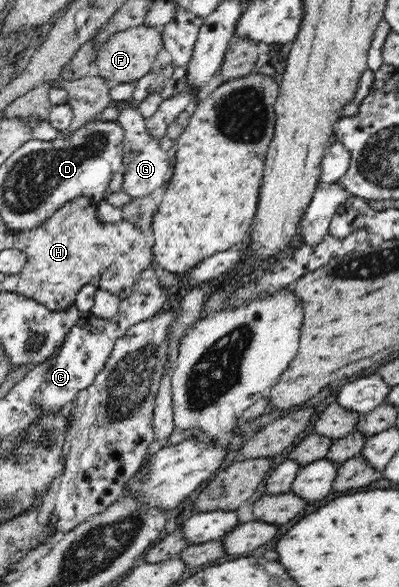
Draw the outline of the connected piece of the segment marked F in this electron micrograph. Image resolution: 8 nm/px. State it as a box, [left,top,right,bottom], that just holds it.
[93,25,162,84]

